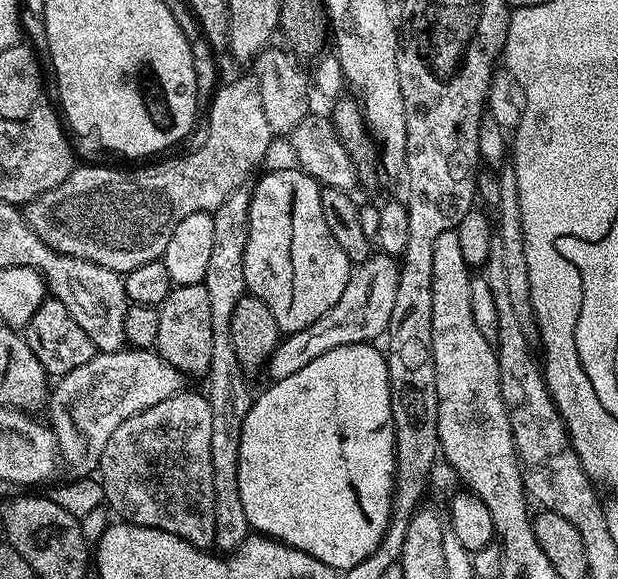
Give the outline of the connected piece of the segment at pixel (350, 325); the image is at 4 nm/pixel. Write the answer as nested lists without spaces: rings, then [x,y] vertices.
[[[372,254],[364,264],[352,271],[349,282],[345,286],[337,306],[325,310],[313,326],[305,326],[305,330],[297,330],[284,335],[273,354],[265,361],[267,380],[274,382],[281,378],[289,378],[289,374],[297,374],[313,362],[313,358],[321,358],[329,350],[337,350],[337,346],[349,344],[365,344],[375,342],[386,333],[389,326],[389,314],[393,314],[393,301],[397,298],[397,282],[399,281],[400,261],[386,254]]]

